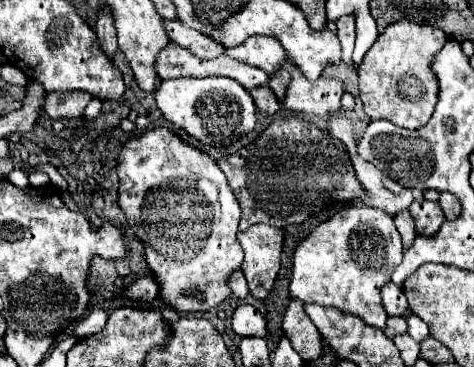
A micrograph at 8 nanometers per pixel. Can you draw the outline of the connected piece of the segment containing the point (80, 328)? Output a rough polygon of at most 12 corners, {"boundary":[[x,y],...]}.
{"boundary":[[92,311],[78,319],[72,337],[88,337],[102,331],[106,311]]}

